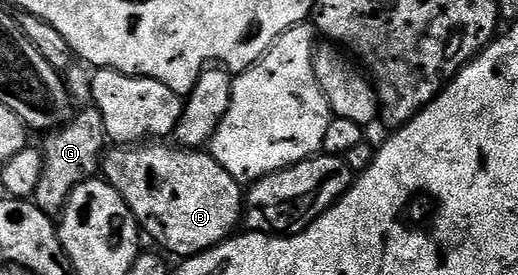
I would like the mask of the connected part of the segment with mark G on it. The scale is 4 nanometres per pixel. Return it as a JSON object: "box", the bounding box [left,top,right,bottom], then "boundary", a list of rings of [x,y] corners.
{"box":[31,107,107,218],"boundary":[[[85,107],[80,112],[70,116],[61,128],[52,130],[43,144],[41,174],[31,200],[48,217],[56,218],[64,210],[75,187],[100,174],[103,169],[103,158],[107,152],[103,115],[99,115],[96,107]]]}

